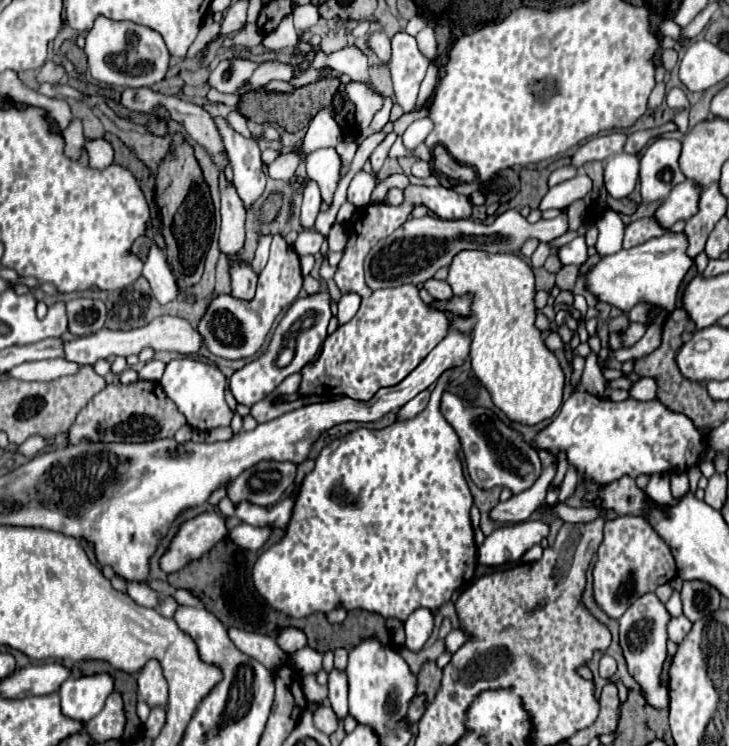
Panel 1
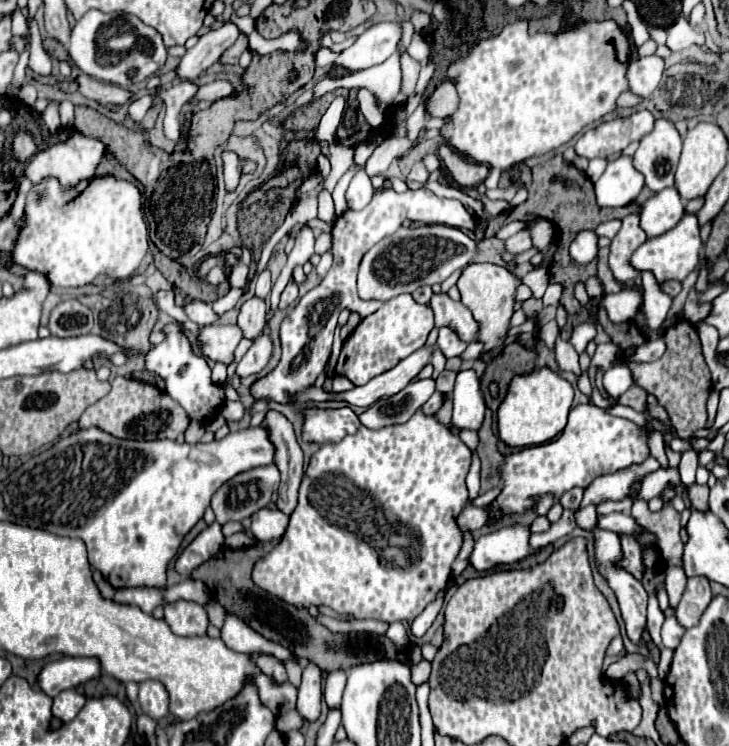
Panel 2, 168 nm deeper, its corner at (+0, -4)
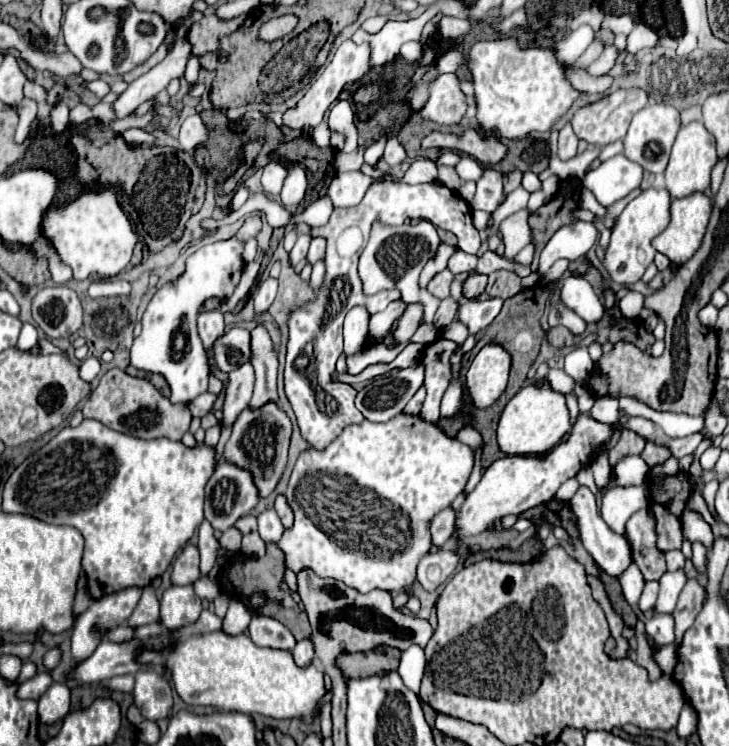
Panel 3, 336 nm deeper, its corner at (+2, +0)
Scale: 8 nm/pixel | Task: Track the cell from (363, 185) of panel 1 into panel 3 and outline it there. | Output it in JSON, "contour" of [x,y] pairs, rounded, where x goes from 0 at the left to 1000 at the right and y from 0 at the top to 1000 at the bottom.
{"contour":[[[471,231],[457,239],[449,260],[457,276],[490,276],[498,268],[503,252],[519,243],[521,241],[509,236],[498,236],[495,231]]]}

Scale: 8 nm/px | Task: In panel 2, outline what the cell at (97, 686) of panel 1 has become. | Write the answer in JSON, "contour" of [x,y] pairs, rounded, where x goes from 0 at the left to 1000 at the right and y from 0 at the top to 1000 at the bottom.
{"contour":[[[86,925],[73,936],[73,960],[81,962],[84,968],[97,968],[108,952],[117,946],[117,933],[108,930],[106,925]]]}

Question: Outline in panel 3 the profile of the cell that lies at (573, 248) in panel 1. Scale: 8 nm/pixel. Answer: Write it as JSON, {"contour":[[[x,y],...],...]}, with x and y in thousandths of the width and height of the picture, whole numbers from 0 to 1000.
{"contour":[[[789,295],[783,300],[770,303],[742,335],[737,365],[748,367],[756,359],[756,354],[767,346],[778,346],[778,349],[800,346],[805,335],[819,324],[819,316],[822,311],[811,298]]]}

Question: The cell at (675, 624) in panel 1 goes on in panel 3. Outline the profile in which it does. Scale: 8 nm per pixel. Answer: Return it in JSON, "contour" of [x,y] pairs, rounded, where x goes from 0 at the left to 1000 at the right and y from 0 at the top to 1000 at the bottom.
{"contour":[[[898,823],[885,834],[885,845],[890,850],[890,855],[898,858],[898,863],[915,866],[915,863],[926,863],[926,853],[923,853],[923,826],[920,823]]]}

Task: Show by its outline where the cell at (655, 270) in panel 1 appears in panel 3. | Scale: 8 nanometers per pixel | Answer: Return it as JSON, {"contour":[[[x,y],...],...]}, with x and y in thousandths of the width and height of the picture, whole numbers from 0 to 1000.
{"contour":[[[964,257],[948,260],[934,268],[923,268],[920,298],[896,322],[898,335],[909,338],[929,357],[942,351],[962,330],[973,290],[975,290],[975,265]]]}

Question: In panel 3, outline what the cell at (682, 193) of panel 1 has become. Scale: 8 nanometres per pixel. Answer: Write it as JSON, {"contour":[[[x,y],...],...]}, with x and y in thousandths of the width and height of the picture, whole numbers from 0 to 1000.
{"contour":[[[890,252],[890,255],[882,255],[874,265],[868,265],[857,276],[844,303],[838,306],[835,330],[824,349],[824,357],[830,359],[835,375],[849,378],[852,383],[866,383],[879,375],[879,370],[885,367],[888,357],[896,351],[896,343],[898,343],[898,332],[893,330],[893,322],[904,316],[918,300],[918,273],[920,273],[920,263],[912,252],[907,255]]]}

